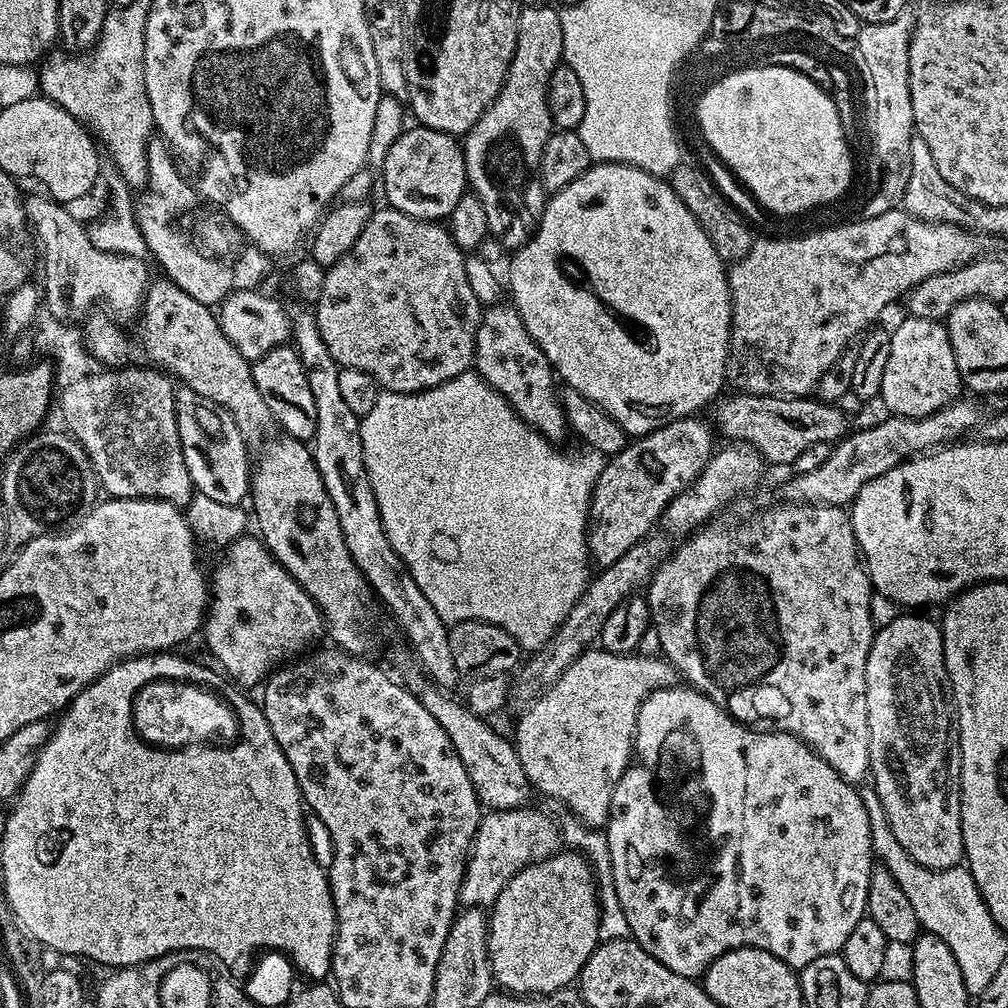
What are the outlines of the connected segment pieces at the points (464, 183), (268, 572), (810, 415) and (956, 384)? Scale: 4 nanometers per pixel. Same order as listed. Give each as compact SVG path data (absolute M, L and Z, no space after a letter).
M423 126L405 127L400 137L386 154L385 164L378 172L384 179L384 196L391 207L402 214L410 214L415 220L443 221L451 216L454 206L458 206L458 198L469 191L468 175L466 174L466 158L463 143L457 137Z
M243 534L229 543L222 562L210 578L210 601L202 626L202 637L211 654L220 662L219 667L239 687L256 687L284 661L301 653L302 647L323 635L324 623L320 608L294 577L286 571L255 535Z
M721 395L711 409L711 412L713 411L713 421L711 420L711 423L714 425L715 431L719 435L721 432L725 436L723 438L725 441L754 446L760 451L760 455L764 457L769 465L785 464L785 466L791 466L794 458L798 458L798 454L802 454L802 450L806 450L809 446L814 446L815 444L839 442L844 439L850 428L850 425L844 421L843 414L839 412L839 407L836 404L826 404L823 400L801 398L799 396L785 398L783 396L732 395L736 396Z
M908 316L897 328L893 327L891 333L890 359L886 361L886 371L882 373L878 397L879 403L884 403L891 415L934 414L934 410L946 406L961 395L958 362L954 362L948 330L941 321Z

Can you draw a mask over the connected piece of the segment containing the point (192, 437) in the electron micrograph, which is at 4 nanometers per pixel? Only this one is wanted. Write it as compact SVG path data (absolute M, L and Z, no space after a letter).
M186 385L176 388L175 414L183 461L186 463L186 470L190 473L193 489L199 494L207 494L216 502L232 506L241 505L249 497L251 491L250 456L248 460L247 441L242 438L233 416L224 407L218 406L210 398L203 397L202 394L198 394Z

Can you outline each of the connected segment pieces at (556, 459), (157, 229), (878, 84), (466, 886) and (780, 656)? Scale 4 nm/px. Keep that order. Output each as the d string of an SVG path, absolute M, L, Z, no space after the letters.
M469 370L421 392L381 391L374 410L360 421L362 454L366 470L370 474L370 486L374 486L374 498L378 502L378 514L390 538L390 546L402 558L410 570L414 582L426 594L434 610L438 610L445 624L451 626L463 620L485 620L497 624L520 644L521 649L535 650L552 639L561 622L570 614L574 602L584 593L590 579L590 553L588 550L588 511L592 505L592 491L602 474L606 458L601 452L579 450L572 456L563 456L557 445L536 431L506 402L494 386L486 383L475 370Z
M149 139L148 179L146 187L135 197L135 209L137 224L141 228L151 257L160 263L167 279L186 290L190 298L209 306L220 305L231 292L255 289L259 285L256 283L268 272L270 257L267 252L262 252L255 246L245 247L236 258L240 260L233 259L233 264L227 268L223 259L209 258L193 243L190 236L188 241L187 234L179 232L172 225L183 212L188 212L195 206L196 200L198 201L197 189L193 185L191 188L180 177L180 172L172 165L172 160L174 161L173 153L163 139Z
M901 14L890 22L864 24L854 41L856 68L864 79L864 92L872 107L872 121L868 124L872 131L872 148L884 167L884 173L880 176L880 189L869 198L868 205L862 210L864 216L886 214L897 207L906 194L906 182L910 182L910 142L916 132L908 77L908 47L913 23L911 15Z
M525 806L514 810L485 811L468 854L468 865L460 887L460 902L464 906L490 906L510 878L528 864L536 864L561 851L560 826L539 807Z
M780 502L768 516L761 520L748 520L737 528L728 524L709 523L691 533L680 549L673 551L657 567L646 585L648 608L652 611L651 627L660 643L659 651L691 687L705 692L715 704L727 710L740 724L755 726L765 732L785 732L797 736L818 753L824 761L848 784L859 785L860 779L869 775L872 767L870 758L870 718L866 706L866 658L870 654L874 625L871 620L871 598L874 593L868 570L860 555L854 538L852 517L844 508L832 508L828 504L794 504Z

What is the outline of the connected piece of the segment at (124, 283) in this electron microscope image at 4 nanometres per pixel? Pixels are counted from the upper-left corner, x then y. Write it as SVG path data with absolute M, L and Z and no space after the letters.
M46 194L27 195L24 200L25 219L34 224L42 246L42 300L45 311L55 315L61 324L76 320L80 316L80 304L86 300L86 292L91 291L106 300L117 319L124 321L133 315L134 318L143 307L144 295L150 283L147 263L130 255L94 247L88 239L85 223L80 222L69 210L67 205Z

